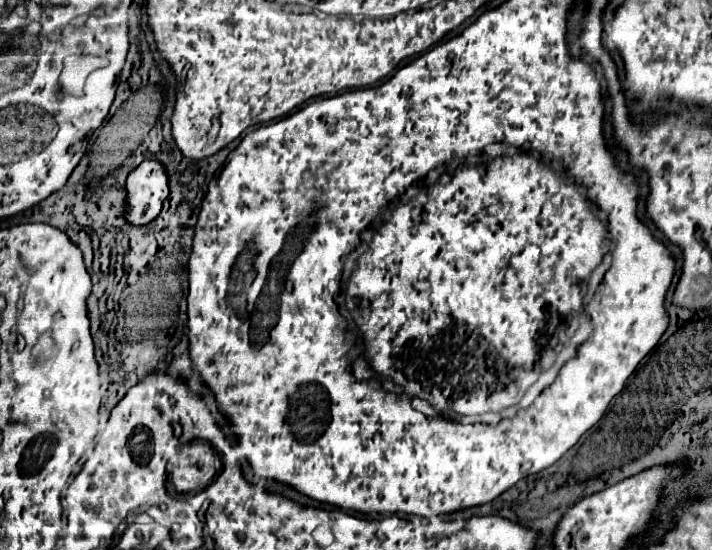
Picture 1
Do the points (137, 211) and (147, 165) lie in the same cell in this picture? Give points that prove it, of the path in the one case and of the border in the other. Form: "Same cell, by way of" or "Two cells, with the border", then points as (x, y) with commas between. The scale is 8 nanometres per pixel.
Same cell, by way of (138, 189)

